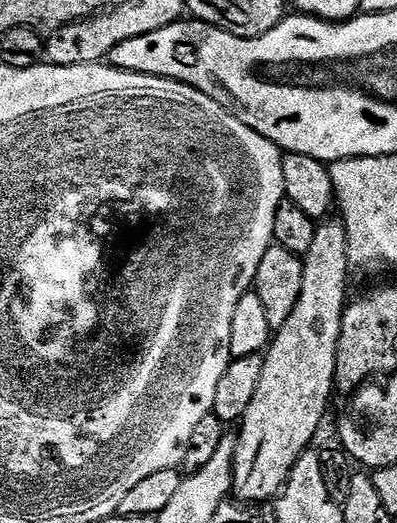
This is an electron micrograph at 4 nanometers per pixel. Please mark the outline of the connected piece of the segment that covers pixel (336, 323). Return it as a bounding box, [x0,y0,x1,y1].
[231,220,349,504]

